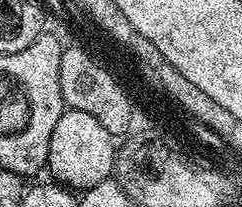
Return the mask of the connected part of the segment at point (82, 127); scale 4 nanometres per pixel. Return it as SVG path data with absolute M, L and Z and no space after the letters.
M66 108L59 123L55 123L55 131L51 131L47 173L53 176L50 178L56 184L64 185L70 191L84 191L95 187L95 183L103 183L113 177L117 150L114 134L109 133L107 127L95 119L95 115Z

